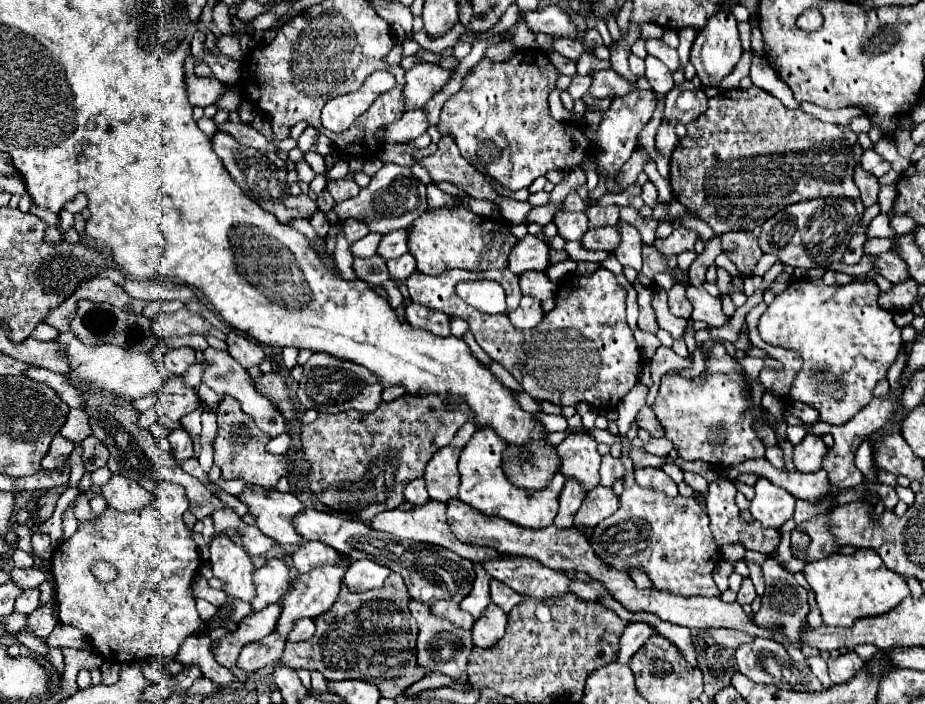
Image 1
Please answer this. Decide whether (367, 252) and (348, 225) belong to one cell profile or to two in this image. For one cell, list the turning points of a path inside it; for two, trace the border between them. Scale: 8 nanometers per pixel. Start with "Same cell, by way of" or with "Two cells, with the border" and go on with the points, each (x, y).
Two cells, with the border (350, 245), (353, 245), (355, 242), (358, 242), (359, 240), (361, 240), (361, 238), (364, 238), (365, 236), (367, 236), (367, 234), (370, 233)

